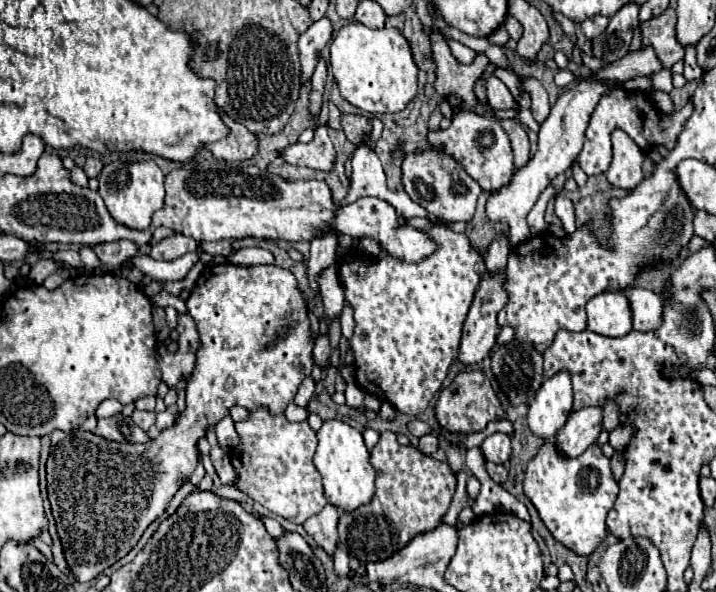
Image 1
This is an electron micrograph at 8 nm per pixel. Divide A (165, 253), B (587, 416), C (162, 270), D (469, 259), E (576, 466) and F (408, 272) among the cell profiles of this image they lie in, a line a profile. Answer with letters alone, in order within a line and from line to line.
A
B
C
D F
E

